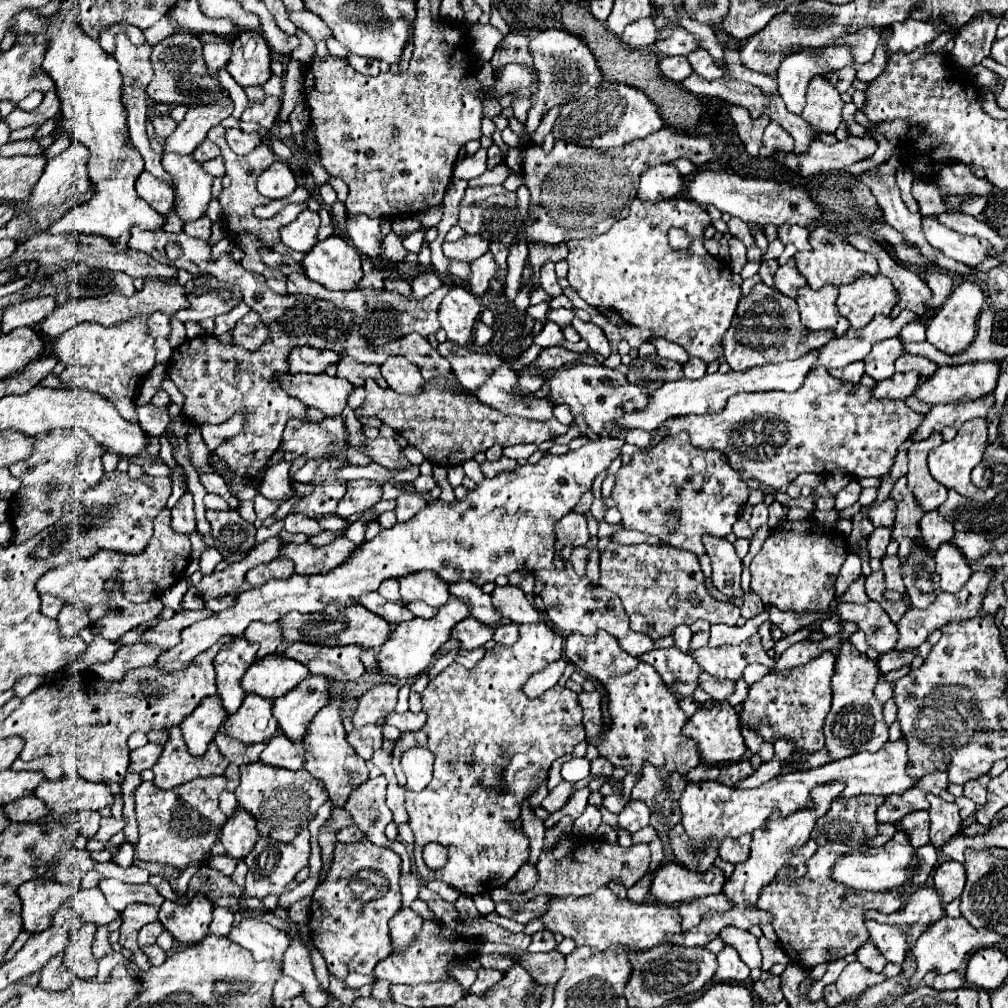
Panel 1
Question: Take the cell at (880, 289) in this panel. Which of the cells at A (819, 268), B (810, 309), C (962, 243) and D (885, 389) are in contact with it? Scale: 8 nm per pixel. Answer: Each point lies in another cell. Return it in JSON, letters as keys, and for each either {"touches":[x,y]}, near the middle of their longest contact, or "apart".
{"A":{"touches":[857,277]},"B":{"touches":[839,311]},"C":"apart","D":"apart"}

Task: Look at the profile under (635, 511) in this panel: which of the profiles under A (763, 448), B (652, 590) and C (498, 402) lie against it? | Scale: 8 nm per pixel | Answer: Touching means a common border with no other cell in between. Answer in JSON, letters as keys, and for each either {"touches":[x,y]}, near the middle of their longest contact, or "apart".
{"A":{"touches":[712,449]},"B":{"touches":[680,549]},"C":"apart"}

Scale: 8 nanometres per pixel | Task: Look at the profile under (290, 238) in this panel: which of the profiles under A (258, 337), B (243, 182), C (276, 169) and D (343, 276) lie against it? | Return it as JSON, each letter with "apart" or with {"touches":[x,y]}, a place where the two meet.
{"A":"apart","B":{"touches":[289,222]},"C":"apart","D":{"touches":[311,247]}}

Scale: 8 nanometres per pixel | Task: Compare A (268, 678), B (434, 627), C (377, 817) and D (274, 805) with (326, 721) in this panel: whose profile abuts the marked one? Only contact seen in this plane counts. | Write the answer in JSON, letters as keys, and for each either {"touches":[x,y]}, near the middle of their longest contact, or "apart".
{"A":"apart","B":"apart","C":{"touches":[353,789]},"D":{"touches":[318,779]}}

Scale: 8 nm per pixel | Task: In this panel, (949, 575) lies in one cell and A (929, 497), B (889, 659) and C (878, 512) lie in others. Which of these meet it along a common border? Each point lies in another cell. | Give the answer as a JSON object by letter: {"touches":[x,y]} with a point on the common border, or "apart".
{"A":"apart","B":"apart","C":"apart"}

